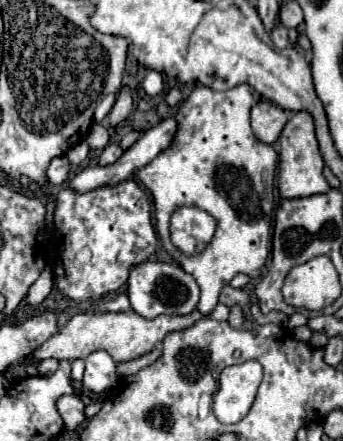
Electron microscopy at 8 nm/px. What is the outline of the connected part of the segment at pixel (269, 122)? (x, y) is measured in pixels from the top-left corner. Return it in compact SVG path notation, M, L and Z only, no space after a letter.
M258 101L252 107L252 131L262 143L272 145L280 137L286 121L286 111L272 101Z

